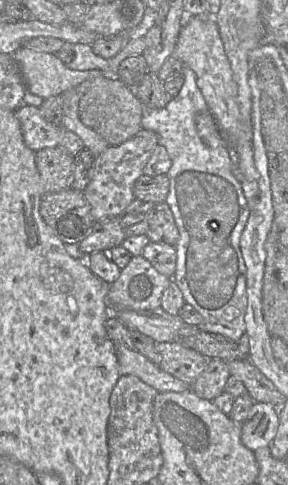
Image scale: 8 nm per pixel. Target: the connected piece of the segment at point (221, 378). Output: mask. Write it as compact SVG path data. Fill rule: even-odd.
M212 359L206 370L190 385L190 390L202 399L213 401L225 391L230 376L227 361Z

